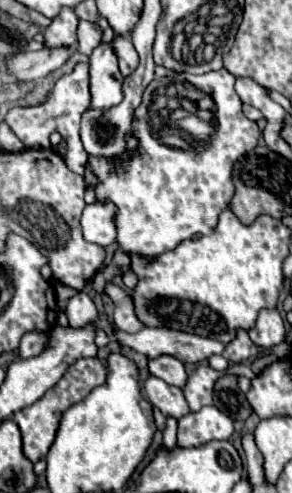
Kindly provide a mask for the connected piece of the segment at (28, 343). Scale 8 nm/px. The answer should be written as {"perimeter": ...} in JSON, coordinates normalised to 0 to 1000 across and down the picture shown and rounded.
{"perimeter":[[[116,673],[116,677],[82,677],[62,702],[68,726],[103,726],[116,718],[137,718],[151,710],[164,677],[158,673]]]}

